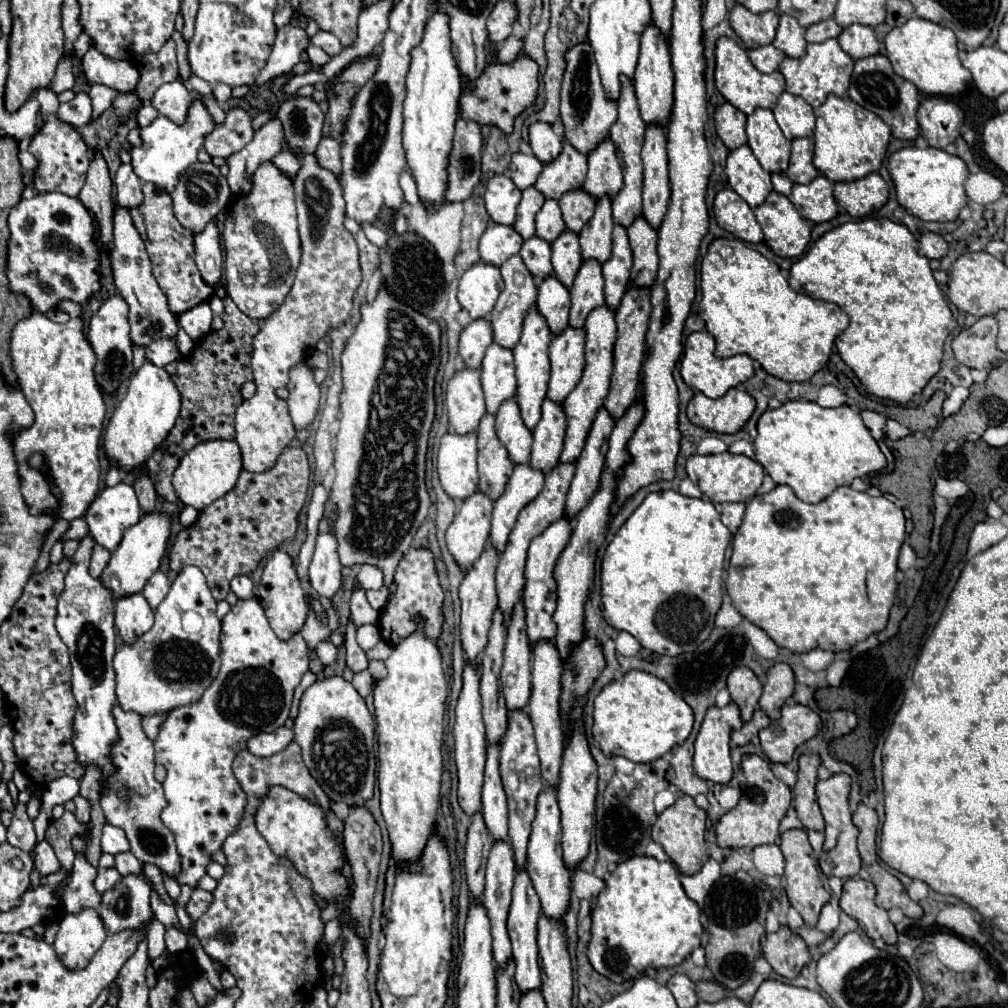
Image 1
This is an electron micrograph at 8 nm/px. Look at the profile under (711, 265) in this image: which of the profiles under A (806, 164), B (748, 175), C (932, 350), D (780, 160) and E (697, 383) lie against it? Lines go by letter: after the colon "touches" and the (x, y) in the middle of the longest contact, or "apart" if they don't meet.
A: apart
B: apart
C: touches (825, 301)
D: apart
E: touches (730, 355)

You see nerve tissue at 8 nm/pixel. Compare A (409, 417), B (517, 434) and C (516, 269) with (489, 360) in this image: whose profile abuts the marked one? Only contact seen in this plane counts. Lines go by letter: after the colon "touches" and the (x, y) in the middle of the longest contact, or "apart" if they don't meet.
A: apart
B: touches (503, 401)
C: touches (502, 345)

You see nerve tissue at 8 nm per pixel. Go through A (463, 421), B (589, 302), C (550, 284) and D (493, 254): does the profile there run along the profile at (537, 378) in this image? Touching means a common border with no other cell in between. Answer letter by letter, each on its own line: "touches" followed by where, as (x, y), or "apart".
A: apart
B: apart
C: touches (545, 318)
D: apart

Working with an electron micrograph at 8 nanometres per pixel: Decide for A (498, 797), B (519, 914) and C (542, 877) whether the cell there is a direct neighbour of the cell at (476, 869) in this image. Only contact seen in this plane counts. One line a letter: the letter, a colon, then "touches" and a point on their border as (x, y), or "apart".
A: touches (487, 826)
B: apart
C: apart

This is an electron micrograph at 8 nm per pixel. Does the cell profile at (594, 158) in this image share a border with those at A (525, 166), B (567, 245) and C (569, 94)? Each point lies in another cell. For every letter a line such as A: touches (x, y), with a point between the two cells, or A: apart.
A: apart
B: apart
C: touches (597, 144)

